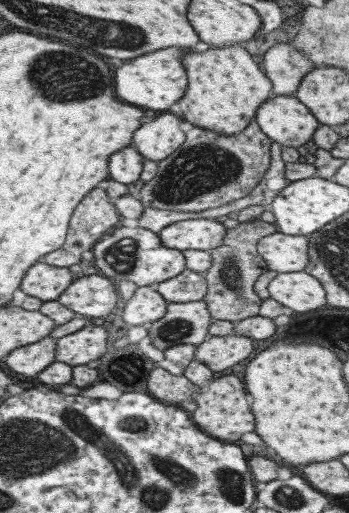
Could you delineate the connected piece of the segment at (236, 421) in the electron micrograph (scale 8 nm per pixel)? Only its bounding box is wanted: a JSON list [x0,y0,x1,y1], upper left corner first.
[190,376,254,443]

